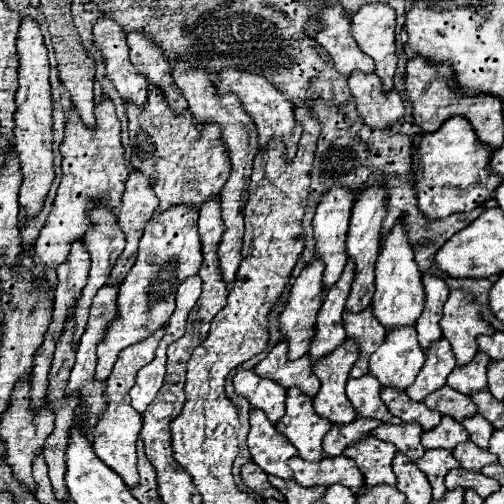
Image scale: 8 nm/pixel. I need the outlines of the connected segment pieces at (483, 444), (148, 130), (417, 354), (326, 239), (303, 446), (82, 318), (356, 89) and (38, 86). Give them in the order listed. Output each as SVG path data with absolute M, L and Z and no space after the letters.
M476 414L476 416L470 416L470 420L462 420L462 426L466 428L466 432L470 434L470 440L474 444L478 444L484 450L488 448L488 440L494 430L494 426L488 420L484 420L482 416Z
M148 88L146 106L126 104L128 128L130 128L130 148L132 148L132 168L142 170L160 200L160 210L174 204L194 204L202 206L204 200L214 198L222 192L230 176L230 156L222 142L222 132L214 122L196 122L190 110L182 116L174 114L160 88Z
M414 328L388 332L384 344L370 356L370 372L382 386L406 390L418 376L426 354L422 352Z
M330 188L330 192L326 192L326 196L322 198L322 202L316 208L316 216L314 216L314 238L316 238L316 256L320 260L324 260L326 270L324 270L324 286L332 286L344 266L346 266L346 232L350 226L350 212L352 212L352 204L354 204L354 192L350 192L348 188Z
M290 388L286 396L286 414L276 424L296 448L298 456L308 462L318 462L324 456L322 438L330 430L330 420L318 416L312 406L312 398L300 388Z
M96 202L90 212L88 212L88 220L92 222L90 226L90 232L86 232L86 238L84 238L84 244L90 252L90 260L92 260L92 266L90 266L90 276L88 276L88 284L84 286L82 290L82 296L74 308L74 316L76 316L76 334L74 334L74 340L78 342L82 332L84 332L84 326L86 326L86 316L90 312L90 304L92 304L92 298L96 296L96 292L106 284L108 276L110 276L110 270L114 268L118 256L122 254L122 248L124 248L124 236L122 236L122 230L118 228L118 220L116 220L116 214L112 214L112 210L108 210L106 206L102 206L100 202Z
M352 72L348 76L348 84L356 98L358 112L370 128L388 128L404 116L408 102L394 88L390 92L382 92L382 82L376 72Z
M24 16L18 32L18 92L16 92L16 112L14 112L14 148L20 158L22 170L22 190L20 190L20 206L24 208L24 216L34 216L44 206L44 196L50 190L54 180L52 168L52 96L50 96L50 82L48 82L48 52L44 46L40 26L30 18Z

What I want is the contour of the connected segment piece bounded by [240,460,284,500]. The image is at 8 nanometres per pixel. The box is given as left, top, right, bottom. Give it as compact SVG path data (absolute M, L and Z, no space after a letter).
M252 460L242 466L240 476L242 476L244 484L246 484L248 488L252 488L254 492L258 492L262 498L284 500L284 496L282 496L274 486L270 486L270 482L268 482L268 478L266 478L266 472L264 472L262 468L258 468Z

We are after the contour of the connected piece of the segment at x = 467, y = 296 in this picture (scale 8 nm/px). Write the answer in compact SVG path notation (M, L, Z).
M452 290L450 298L444 304L444 316L440 320L442 332L452 344L458 366L468 364L476 352L478 342L476 336L492 334L494 328L486 322L474 296L466 290Z

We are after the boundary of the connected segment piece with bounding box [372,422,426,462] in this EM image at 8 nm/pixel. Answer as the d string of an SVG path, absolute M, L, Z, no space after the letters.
M402 422L398 426L396 424L380 424L372 432L372 436L376 436L376 438L392 442L412 462L418 460L426 452L420 444L420 434L422 434L422 428L418 422Z

